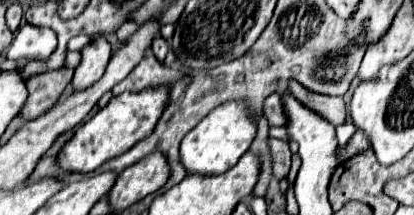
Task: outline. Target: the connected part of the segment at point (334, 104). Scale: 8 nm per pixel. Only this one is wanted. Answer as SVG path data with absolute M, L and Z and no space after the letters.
M289 83L289 91L293 95L297 95L297 99L301 103L305 103L309 109L317 111L319 115L323 115L327 121L331 121L333 125L339 125L345 121L347 109L345 109L345 101L343 97L333 97L333 95L317 95L313 91L305 91L305 87L301 87L299 83Z

